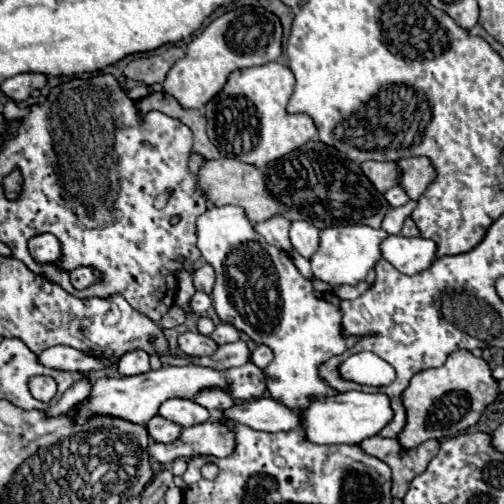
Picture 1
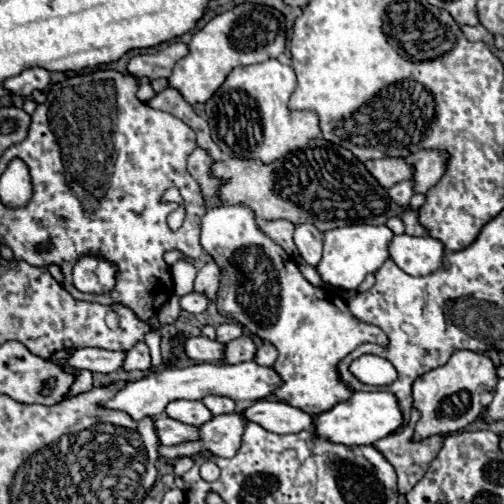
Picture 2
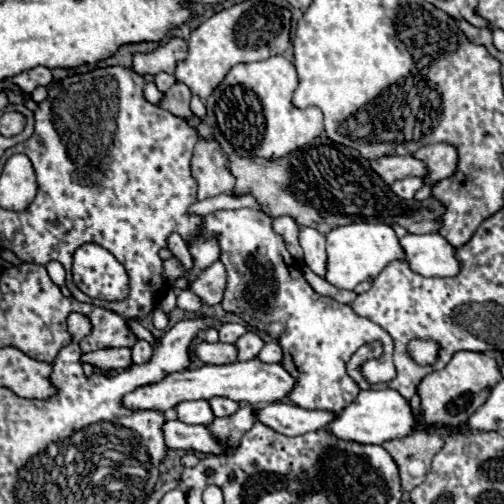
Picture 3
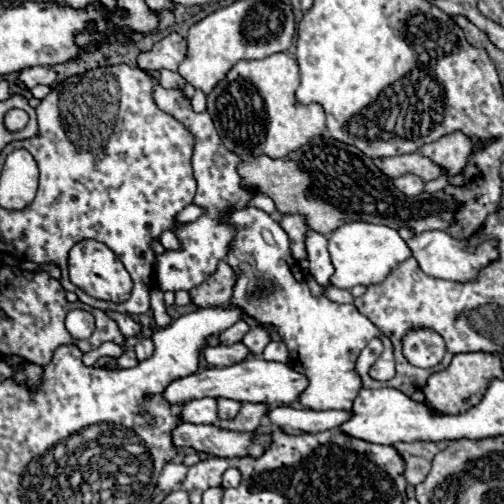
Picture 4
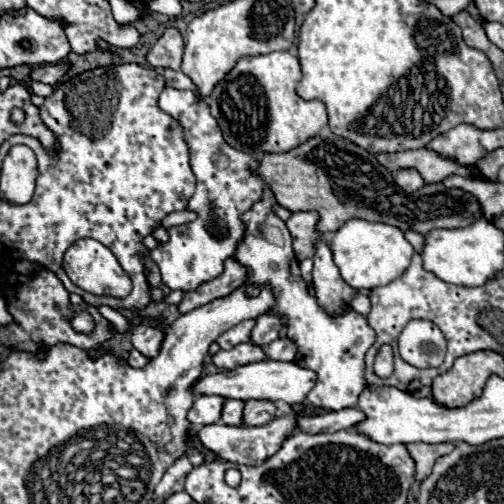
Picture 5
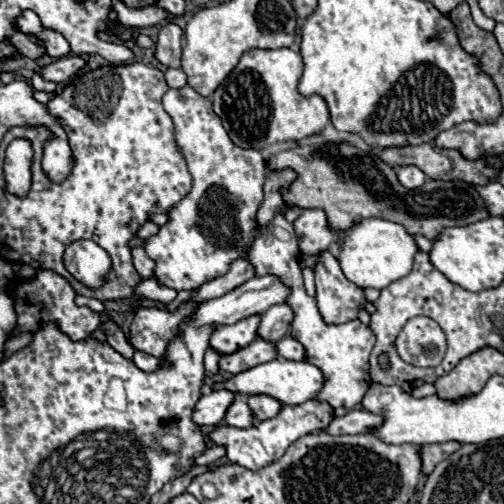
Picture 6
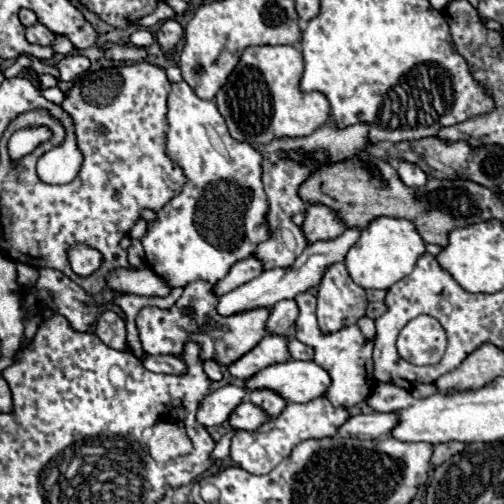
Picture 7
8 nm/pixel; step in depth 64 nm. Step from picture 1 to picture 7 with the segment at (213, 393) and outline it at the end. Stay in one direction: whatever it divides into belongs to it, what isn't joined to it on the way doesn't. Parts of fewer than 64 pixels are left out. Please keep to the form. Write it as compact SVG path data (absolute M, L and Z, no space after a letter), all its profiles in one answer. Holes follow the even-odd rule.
M248 400L238 404L228 418L228 422L234 430L256 430L256 428L260 428L260 424L264 424L268 420L270 420L270 416L266 416L262 408L256 408Z

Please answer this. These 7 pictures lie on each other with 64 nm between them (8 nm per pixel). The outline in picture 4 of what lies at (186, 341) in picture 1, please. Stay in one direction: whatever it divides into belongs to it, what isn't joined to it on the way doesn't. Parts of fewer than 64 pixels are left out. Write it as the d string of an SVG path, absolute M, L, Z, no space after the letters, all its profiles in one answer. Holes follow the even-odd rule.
M242 342L232 344L232 346L218 344L218 346L204 348L204 358L210 366L228 366L228 364L244 360L246 356L248 356L248 348L244 348Z

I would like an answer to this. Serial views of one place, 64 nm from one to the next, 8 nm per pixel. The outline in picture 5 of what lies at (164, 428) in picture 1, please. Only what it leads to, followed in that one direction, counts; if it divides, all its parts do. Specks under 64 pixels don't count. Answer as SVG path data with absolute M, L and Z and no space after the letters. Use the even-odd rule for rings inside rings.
M292 406L290 412L286 412L280 418L274 418L270 424L260 426L260 428L246 428L246 426L228 426L228 424L210 424L210 426L202 426L200 430L188 430L188 438L194 436L196 440L200 440L200 444L214 452L216 456L228 460L228 462L236 462L236 464L262 464L268 456L272 456L274 452L278 452L282 440L286 436L290 436L296 430L296 414L302 412L302 406Z

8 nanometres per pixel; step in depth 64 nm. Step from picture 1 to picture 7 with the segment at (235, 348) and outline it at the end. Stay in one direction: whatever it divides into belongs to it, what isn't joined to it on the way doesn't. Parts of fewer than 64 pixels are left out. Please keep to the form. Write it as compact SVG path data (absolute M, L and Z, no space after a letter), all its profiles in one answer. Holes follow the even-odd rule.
M282 300L270 310L270 316L266 320L266 332L274 336L286 336L288 328L294 326L298 318L298 308L294 300Z

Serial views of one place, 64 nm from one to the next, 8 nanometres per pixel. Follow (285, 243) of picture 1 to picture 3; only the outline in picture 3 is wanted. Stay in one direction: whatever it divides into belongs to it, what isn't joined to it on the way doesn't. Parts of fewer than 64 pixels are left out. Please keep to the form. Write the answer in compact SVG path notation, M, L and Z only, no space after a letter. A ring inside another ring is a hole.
M280 216L280 218L272 220L272 230L284 238L288 252L296 260L302 260L302 252L300 252L300 244L298 244L298 230L300 230L300 226L290 216Z

